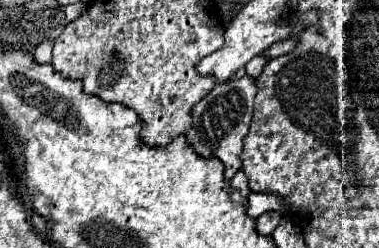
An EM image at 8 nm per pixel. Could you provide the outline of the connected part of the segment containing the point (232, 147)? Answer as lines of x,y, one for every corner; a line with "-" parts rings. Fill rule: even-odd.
251,77
231,79
227,83
217,85
209,95
205,95
199,105
191,109
193,127
185,133
187,143
195,149
197,155
209,159
217,157
225,165
225,181
231,181
233,175
241,169
241,151
243,151
243,137
249,133
251,113
253,113
253,99
257,87

